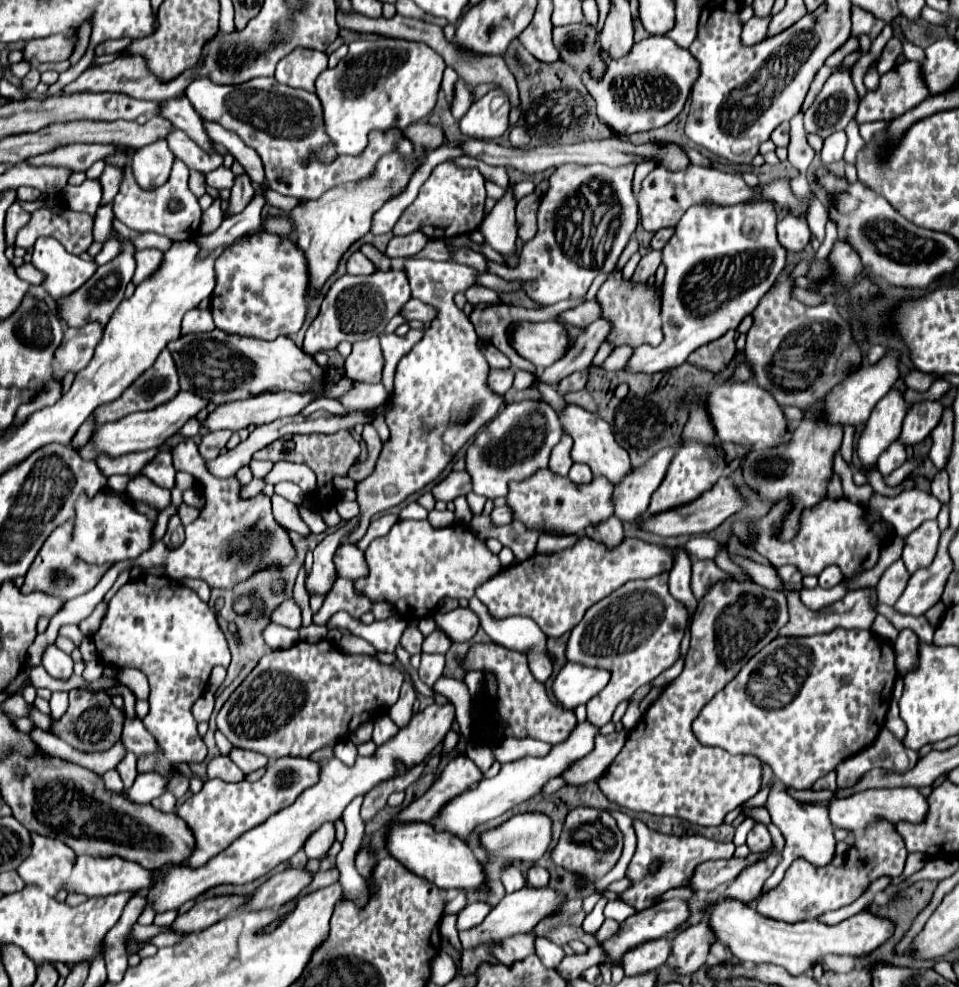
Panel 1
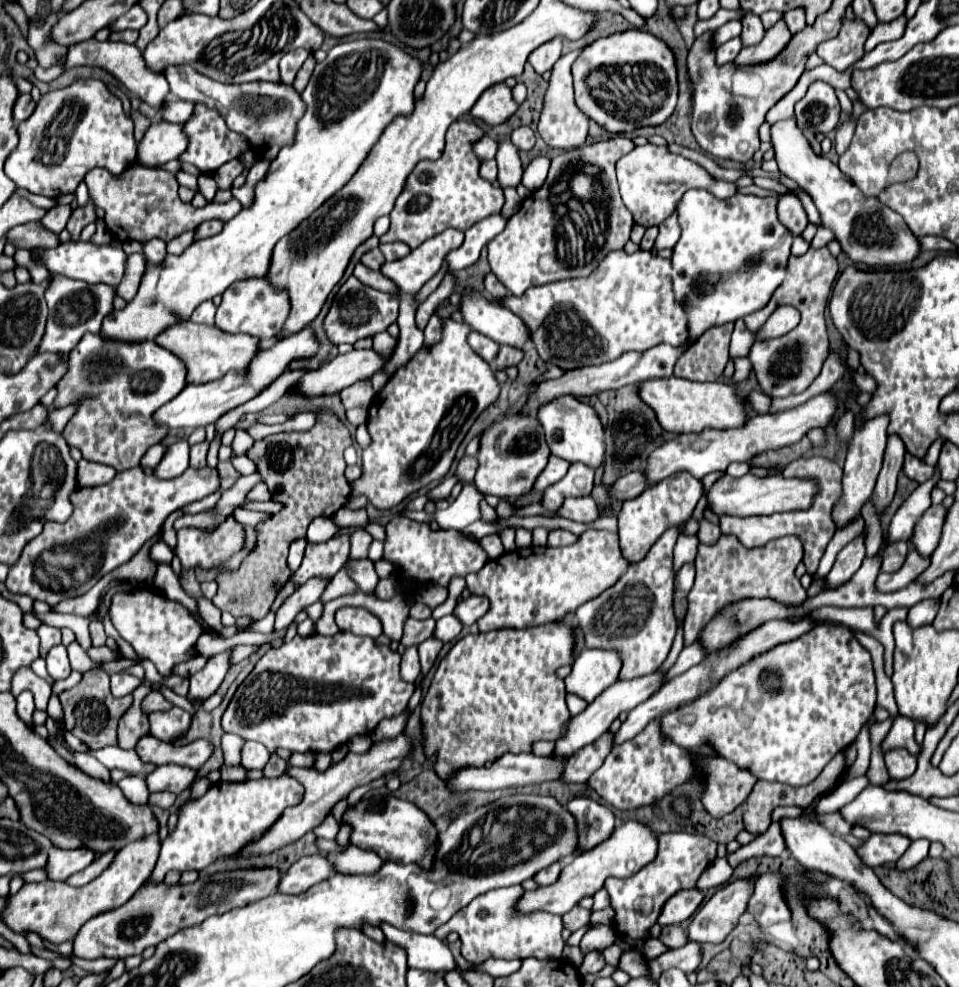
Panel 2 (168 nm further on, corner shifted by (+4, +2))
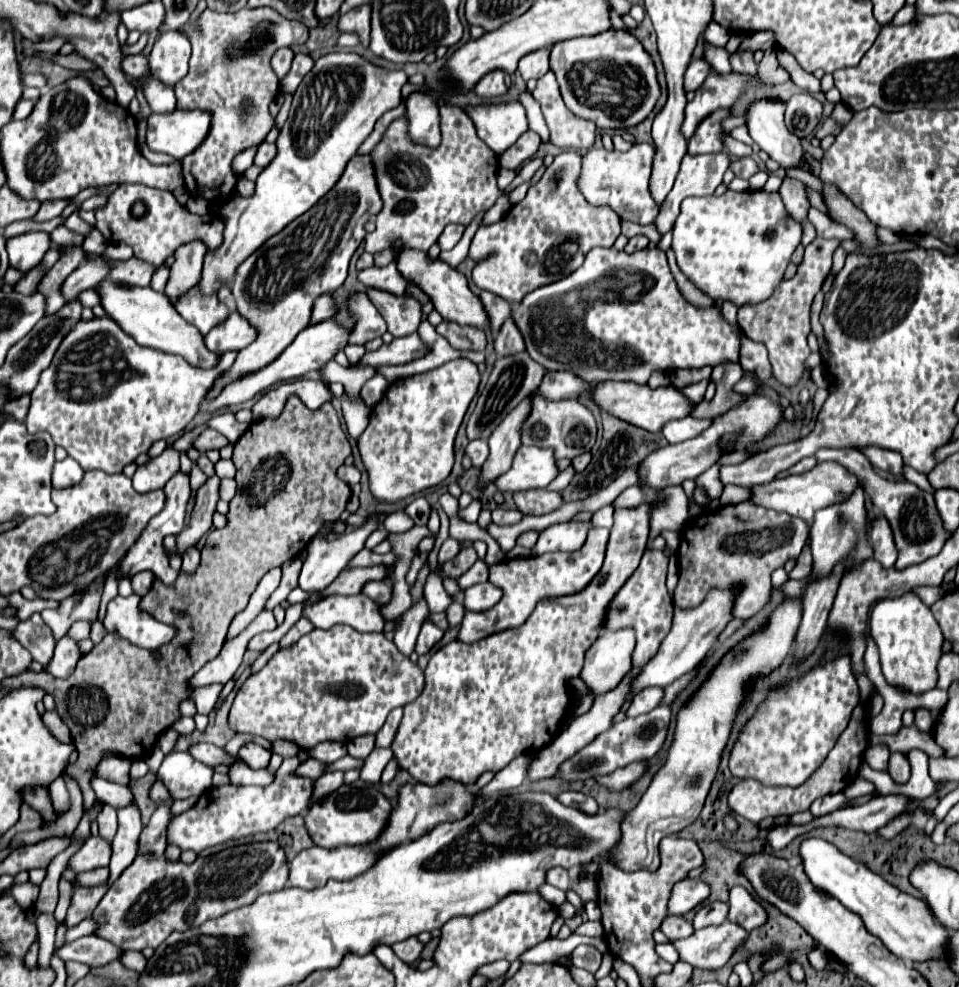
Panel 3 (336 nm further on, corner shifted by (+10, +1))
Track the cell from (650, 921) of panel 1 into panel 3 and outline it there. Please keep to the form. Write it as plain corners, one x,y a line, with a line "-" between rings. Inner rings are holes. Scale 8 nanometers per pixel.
681,880
681,884
673,886
671,898
669,898
669,914
683,916
695,906
699,906
703,900
707,900
711,894
711,888
703,880
-
691,882
691,884
685,884

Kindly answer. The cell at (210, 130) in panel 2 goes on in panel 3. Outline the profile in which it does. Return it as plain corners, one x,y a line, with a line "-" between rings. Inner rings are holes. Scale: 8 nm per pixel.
243,8
235,14
219,14
213,10
205,10
197,22
197,28
191,28
189,24
181,30
193,44
193,54
189,62
189,74
181,82
177,82
177,108
181,110
207,110
213,114
211,132
207,140
189,156
181,160
183,166
183,180
185,188
191,196
203,196
205,190
211,190
213,194
207,198
211,202
225,202
233,196
239,174
233,172
231,162
233,158
247,150
253,144
261,144
269,130
273,128
273,116
269,112
269,104
275,100
279,90
279,80
275,78
269,60
273,52
281,46
291,44
303,44
309,36
309,30
305,24
297,20
287,20
281,14
277,14
271,8

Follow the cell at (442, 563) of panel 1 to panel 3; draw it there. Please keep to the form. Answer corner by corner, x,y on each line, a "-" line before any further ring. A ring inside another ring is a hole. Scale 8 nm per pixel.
397,510
397,512
391,512
383,526
389,530
389,532
405,532
405,530
411,530
413,528
413,520
403,512
403,510

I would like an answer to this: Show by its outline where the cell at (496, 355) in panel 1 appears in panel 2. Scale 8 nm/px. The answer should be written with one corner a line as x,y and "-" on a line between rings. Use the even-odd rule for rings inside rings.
475,331
469,335
469,345
487,363
491,363
497,357
497,353
499,353
499,345
495,341
491,341
489,337
483,337
481,333
475,333

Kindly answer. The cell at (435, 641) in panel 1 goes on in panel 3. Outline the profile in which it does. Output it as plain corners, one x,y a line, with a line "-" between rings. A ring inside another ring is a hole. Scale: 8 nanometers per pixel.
455,600
455,602
447,608
447,620
449,620
449,624
451,624
451,626
461,624
463,614
465,614
465,606
463,606
459,600

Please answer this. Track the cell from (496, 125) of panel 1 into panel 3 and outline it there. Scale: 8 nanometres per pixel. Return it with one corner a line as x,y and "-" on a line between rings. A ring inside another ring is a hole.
493,70
489,74
485,74
485,78
481,78
481,82
477,82
475,92
483,98
495,98
495,96
503,96
507,92
507,86
503,82
505,72
503,70

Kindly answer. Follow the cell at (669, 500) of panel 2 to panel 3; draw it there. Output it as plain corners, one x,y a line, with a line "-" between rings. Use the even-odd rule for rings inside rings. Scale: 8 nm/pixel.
641,504
637,508
617,508
605,562
597,572
597,578
593,578
581,594
541,600
527,622
519,628
491,634
475,644
453,640
441,646
425,668
423,694
415,702
403,706
403,720
391,744
393,758
399,766
403,766
403,770
407,770
417,782
439,784
443,778
453,778
473,786
483,772
499,772
519,754
537,752
547,746
561,732
567,716
571,714
573,706
569,702
573,700
573,690
569,690
569,680
579,678
587,648
605,628
605,610
609,608
613,594
617,594
625,580
629,580
629,576
637,570
647,538
649,506

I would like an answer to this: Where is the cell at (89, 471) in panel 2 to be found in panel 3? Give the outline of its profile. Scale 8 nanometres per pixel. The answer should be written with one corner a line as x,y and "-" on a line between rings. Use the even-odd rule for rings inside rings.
65,458
63,462
55,462
53,464
53,488
67,488
77,484
83,478
83,470
81,466
77,466
77,462
73,462
71,458

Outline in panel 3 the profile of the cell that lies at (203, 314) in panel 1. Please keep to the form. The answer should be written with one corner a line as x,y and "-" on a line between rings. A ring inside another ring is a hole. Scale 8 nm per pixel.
189,294
189,298
179,298
173,306
181,318
193,324
203,336
229,316
227,304
221,302
217,294

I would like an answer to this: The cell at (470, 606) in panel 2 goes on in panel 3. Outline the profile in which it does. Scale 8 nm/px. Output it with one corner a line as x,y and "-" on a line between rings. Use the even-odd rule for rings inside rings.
491,582
475,584
465,590
465,608
473,612
489,610
501,600
501,588
493,586

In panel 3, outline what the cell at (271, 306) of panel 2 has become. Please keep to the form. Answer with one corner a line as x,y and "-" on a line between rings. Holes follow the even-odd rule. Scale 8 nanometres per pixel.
231,312
223,324
215,326
205,336
205,346
215,354
225,354
231,350
239,352
245,346
249,346
255,336
257,336
255,328
249,326
249,322
239,312

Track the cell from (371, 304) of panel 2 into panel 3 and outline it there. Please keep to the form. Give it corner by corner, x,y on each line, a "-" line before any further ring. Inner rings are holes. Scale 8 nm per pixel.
353,294
347,300
347,304
355,316
355,326
353,326
349,344
365,344
387,332
385,320
377,312
377,308
369,302
367,294

